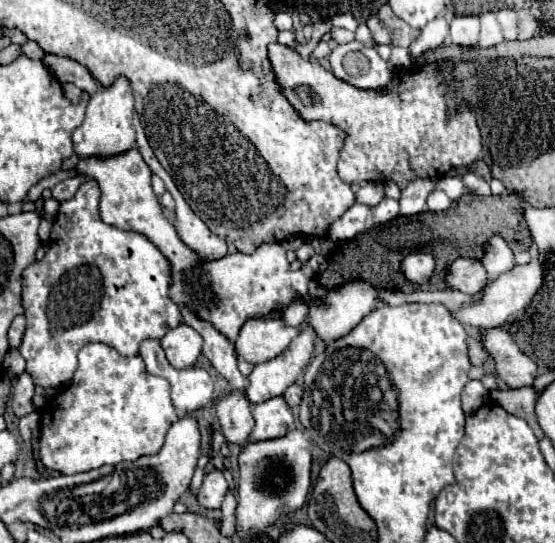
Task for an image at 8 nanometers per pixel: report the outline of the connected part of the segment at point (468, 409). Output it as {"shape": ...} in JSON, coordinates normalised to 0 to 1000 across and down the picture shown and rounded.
{"shape":[[[847,698],[836,716],[832,716],[832,753],[836,761],[854,761],[872,738],[879,735],[879,720],[872,716],[872,709],[865,702]]]}

